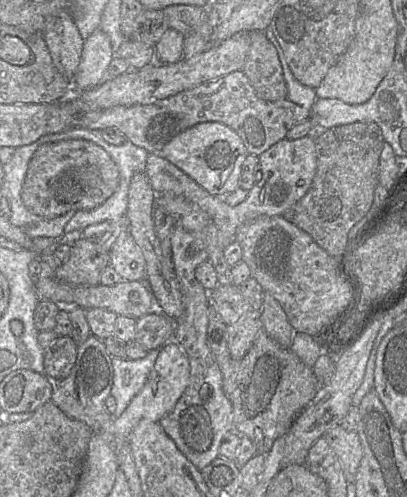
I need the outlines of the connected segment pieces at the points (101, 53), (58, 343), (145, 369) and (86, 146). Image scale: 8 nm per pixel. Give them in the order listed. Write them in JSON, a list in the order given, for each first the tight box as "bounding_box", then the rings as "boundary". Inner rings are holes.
[{"bounding_box":[72,29,113,92],"boundary":[[[101,29],[84,41],[80,64],[73,80],[72,92],[83,92],[101,84],[108,75],[113,58],[111,42]]]},{"bounding_box":[44,336,77,381],"boundary":[[[58,336],[45,350],[44,370],[47,377],[53,381],[67,378],[75,365],[77,348],[77,343],[70,336]]]},{"bounding_box":[110,349,159,417],"boundary":[[[155,349],[148,352],[148,354],[144,358],[137,360],[112,357],[111,362],[113,369],[113,383],[110,395],[114,397],[116,401],[116,411],[112,415],[113,417],[120,416],[129,406],[132,399],[141,391],[147,381],[151,370],[154,367],[158,354],[159,349]]]},{"bounding_box":[21,140,119,219],"boundary":[[[84,140],[47,143],[37,149],[29,162],[21,199],[30,212],[51,219],[69,211],[98,207],[116,191],[119,180],[117,165],[96,144]]]}]

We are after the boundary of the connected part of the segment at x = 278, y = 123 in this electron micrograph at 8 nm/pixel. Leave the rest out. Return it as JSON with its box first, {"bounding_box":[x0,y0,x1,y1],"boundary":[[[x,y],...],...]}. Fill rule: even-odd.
{"bounding_box":[78,71,311,156],"boundary":[[[234,71],[217,79],[184,90],[176,95],[146,105],[116,106],[94,110],[79,118],[78,128],[87,130],[117,129],[134,145],[148,153],[160,153],[176,135],[203,122],[220,122],[233,129],[241,138],[248,155],[259,156],[296,124],[311,117],[311,109],[288,99],[260,99],[245,74]]]}

